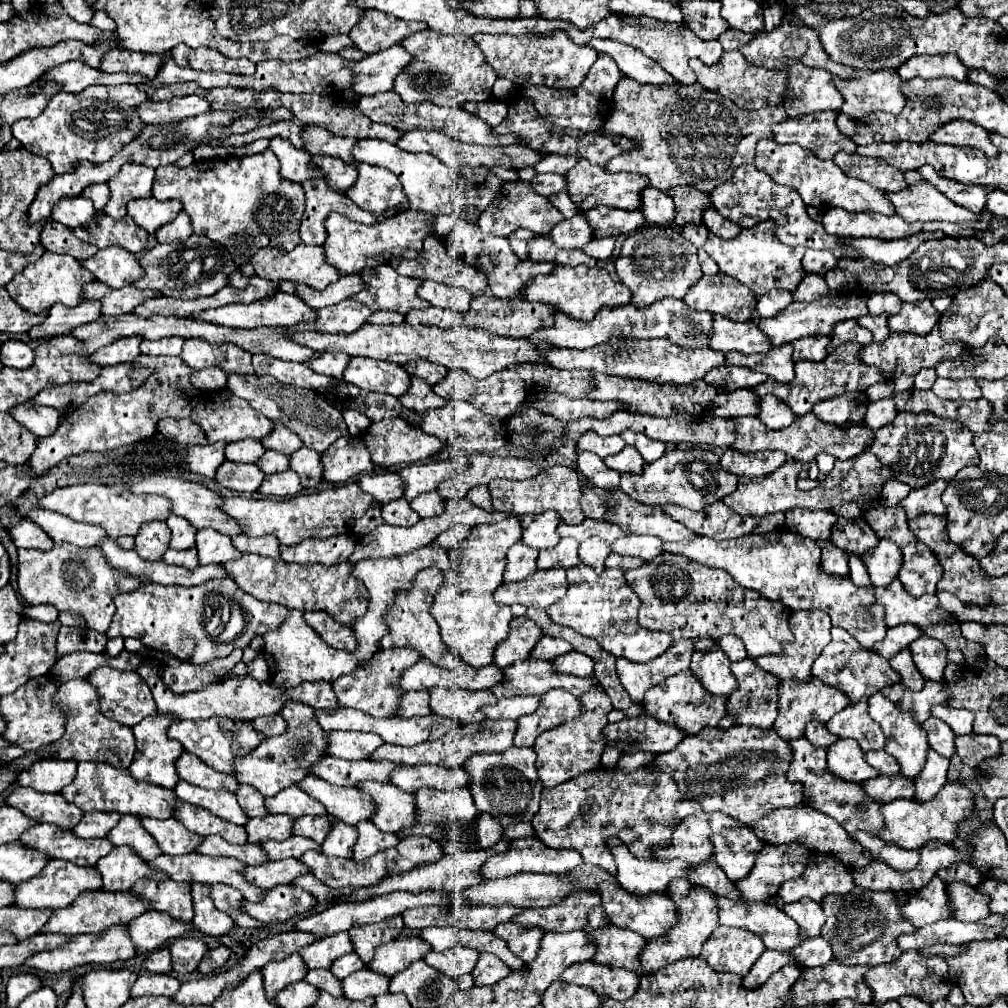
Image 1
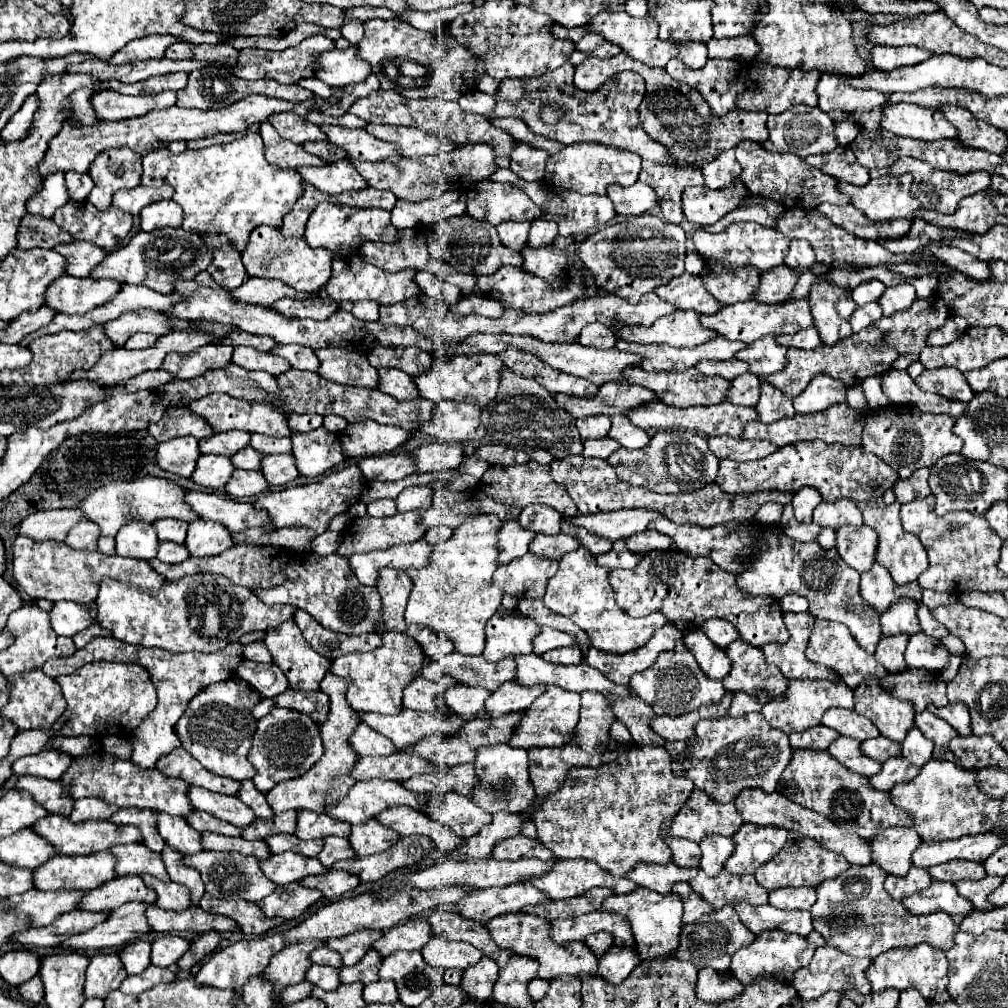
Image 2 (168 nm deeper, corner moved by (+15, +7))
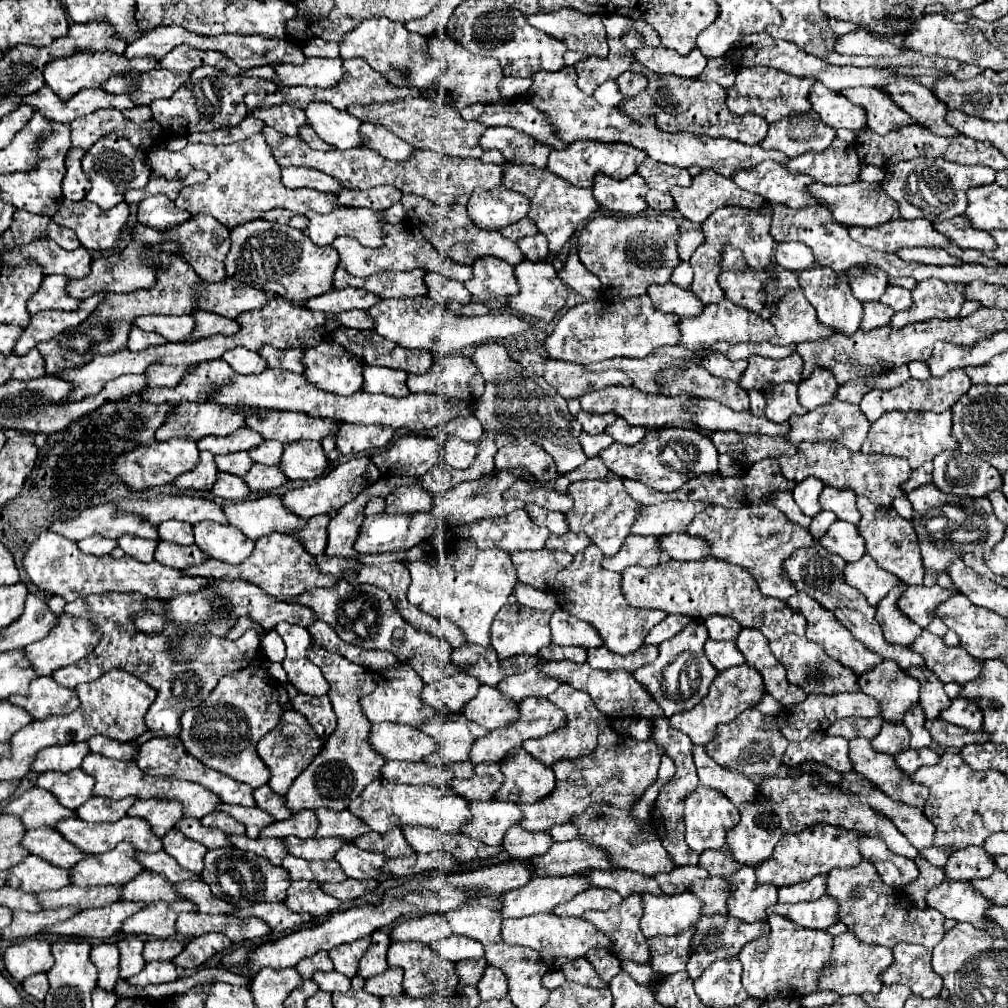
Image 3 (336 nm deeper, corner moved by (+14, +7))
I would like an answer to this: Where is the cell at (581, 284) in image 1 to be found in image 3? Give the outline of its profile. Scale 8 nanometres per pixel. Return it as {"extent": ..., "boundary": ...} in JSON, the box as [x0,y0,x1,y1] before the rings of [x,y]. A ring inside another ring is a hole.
{"extent":[466,257,518,301],"boundary":[[[482,257],[474,265],[474,277],[466,281],[466,289],[480,301],[510,299],[518,295],[518,281],[514,277],[514,267],[498,257]]]}

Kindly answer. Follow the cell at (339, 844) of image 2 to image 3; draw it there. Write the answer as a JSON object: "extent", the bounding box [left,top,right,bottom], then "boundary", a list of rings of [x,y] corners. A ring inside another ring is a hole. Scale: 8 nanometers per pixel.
{"extent":[334,843,388,881],"boundary":[[[346,843],[346,847],[342,847],[342,851],[338,851],[338,855],[334,859],[340,863],[342,871],[348,877],[354,877],[354,879],[376,879],[376,881],[388,879],[386,875],[380,873],[380,867],[386,861],[386,857],[380,855],[380,853],[364,851],[360,847],[356,847],[354,843]]]}

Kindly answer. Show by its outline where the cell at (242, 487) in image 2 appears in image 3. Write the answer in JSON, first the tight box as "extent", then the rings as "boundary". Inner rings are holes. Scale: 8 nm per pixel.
{"extent":[212,473,250,501],"boundary":[[[228,473],[218,475],[218,481],[214,483],[212,493],[230,501],[244,501],[246,497],[250,497],[250,489],[246,487],[244,479],[238,475],[228,475]]]}

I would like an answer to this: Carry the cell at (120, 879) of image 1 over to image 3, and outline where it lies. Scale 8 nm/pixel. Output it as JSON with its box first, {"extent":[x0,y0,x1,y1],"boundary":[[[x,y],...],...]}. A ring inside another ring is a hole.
{"extent":[134,851,200,883],"boundary":[[[164,851],[158,853],[136,853],[134,859],[152,873],[164,875],[170,883],[178,883],[178,881],[186,881],[186,879],[200,879],[198,875],[184,871],[182,867],[178,867],[178,863],[174,859],[170,859],[170,855],[166,855]]]}

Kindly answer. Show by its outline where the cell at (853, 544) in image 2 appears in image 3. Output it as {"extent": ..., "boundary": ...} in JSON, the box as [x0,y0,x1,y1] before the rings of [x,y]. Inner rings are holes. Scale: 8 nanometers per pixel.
{"extent":[820,521,866,563],"boundary":[[[836,521],[820,539],[820,545],[830,553],[844,557],[848,563],[862,559],[862,555],[866,553],[866,541],[862,539],[862,535],[858,535],[858,527],[846,521]]]}

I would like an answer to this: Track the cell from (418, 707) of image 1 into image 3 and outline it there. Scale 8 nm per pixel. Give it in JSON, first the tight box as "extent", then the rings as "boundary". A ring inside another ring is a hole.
{"extent":[420,671,480,713],"boundary":[[[460,671],[458,675],[444,677],[436,683],[424,685],[420,699],[422,699],[422,703],[432,707],[434,711],[448,709],[448,711],[456,713],[462,709],[462,705],[466,701],[470,701],[478,693],[478,687],[480,687],[478,679]]]}

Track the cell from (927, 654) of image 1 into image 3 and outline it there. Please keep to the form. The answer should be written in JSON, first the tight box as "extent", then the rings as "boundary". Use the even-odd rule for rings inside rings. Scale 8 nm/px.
{"extent":[910,631,982,683],"boundary":[[[922,631],[922,635],[910,645],[914,653],[920,653],[926,667],[938,675],[942,683],[974,681],[982,673],[982,661],[970,657],[962,647],[948,647],[942,637]]]}

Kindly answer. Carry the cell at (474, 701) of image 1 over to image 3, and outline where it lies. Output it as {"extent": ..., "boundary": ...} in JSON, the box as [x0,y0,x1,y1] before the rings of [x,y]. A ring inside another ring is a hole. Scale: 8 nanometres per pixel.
{"extent":[462,685,518,729],"boundary":[[[480,685],[478,697],[470,699],[470,703],[466,703],[466,707],[462,707],[462,713],[470,721],[474,721],[486,729],[496,729],[496,727],[502,727],[502,725],[518,719],[518,705],[514,705],[504,695],[500,695],[498,689]]]}

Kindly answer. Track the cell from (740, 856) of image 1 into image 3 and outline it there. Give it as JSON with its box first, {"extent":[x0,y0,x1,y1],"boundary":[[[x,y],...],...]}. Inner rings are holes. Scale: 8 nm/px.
{"extent":[700,845,742,877],"boundary":[[[724,845],[720,849],[714,849],[714,851],[704,851],[700,855],[700,867],[704,867],[710,877],[730,877],[736,869],[740,869],[742,865],[736,863],[730,855],[730,849]]]}

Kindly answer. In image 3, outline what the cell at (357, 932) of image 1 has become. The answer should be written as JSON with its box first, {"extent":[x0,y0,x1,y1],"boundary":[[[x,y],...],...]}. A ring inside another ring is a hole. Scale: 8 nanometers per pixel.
{"extent":[330,935,372,979],"boundary":[[[366,935],[366,937],[358,939],[358,941],[352,941],[350,945],[346,943],[346,945],[334,947],[334,949],[330,951],[330,957],[332,957],[332,961],[334,961],[334,969],[336,969],[338,973],[342,973],[342,975],[346,975],[346,977],[352,979],[352,977],[356,975],[356,971],[358,971],[360,959],[362,959],[362,955],[366,953],[366,949],[370,947],[370,943],[372,943],[372,937]]]}

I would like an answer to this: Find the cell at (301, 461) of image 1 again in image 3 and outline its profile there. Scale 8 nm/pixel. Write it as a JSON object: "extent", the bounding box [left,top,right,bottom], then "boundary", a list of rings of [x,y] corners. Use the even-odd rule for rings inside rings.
{"extent":[244,463,288,491],"boundary":[[[254,463],[248,475],[244,477],[244,481],[250,487],[250,491],[268,491],[268,489],[284,485],[288,479],[278,465],[266,467],[262,463]]]}

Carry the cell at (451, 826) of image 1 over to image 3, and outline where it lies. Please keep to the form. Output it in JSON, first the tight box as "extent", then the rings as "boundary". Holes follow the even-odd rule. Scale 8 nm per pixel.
{"extent":[462,801,522,847],"boundary":[[[500,801],[470,803],[470,809],[472,809],[474,817],[470,821],[470,827],[466,827],[466,831],[462,831],[462,833],[466,833],[468,837],[482,839],[486,845],[496,845],[496,847],[502,843],[502,837],[508,831],[508,827],[512,827],[516,823],[516,819],[522,815],[518,805],[514,805],[514,803],[500,803]]]}

